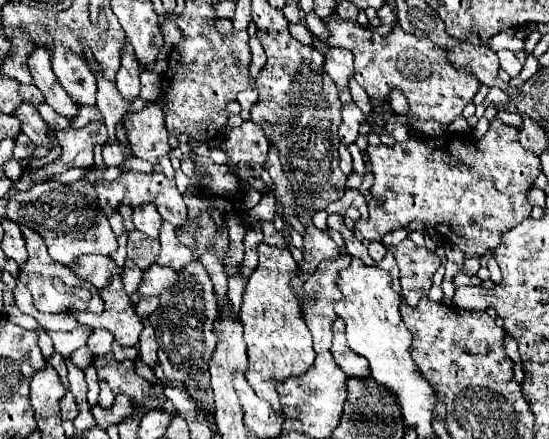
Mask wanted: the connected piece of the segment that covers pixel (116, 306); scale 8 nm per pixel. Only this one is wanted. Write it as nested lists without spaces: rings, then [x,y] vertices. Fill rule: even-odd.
[[[112,277],[110,285],[106,285],[98,293],[104,301],[104,311],[100,315],[74,313],[74,317],[82,325],[88,325],[92,329],[96,327],[108,329],[122,346],[135,346],[144,325],[142,325],[142,319],[136,315],[136,311],[130,305],[130,299],[122,289],[120,277]]]

